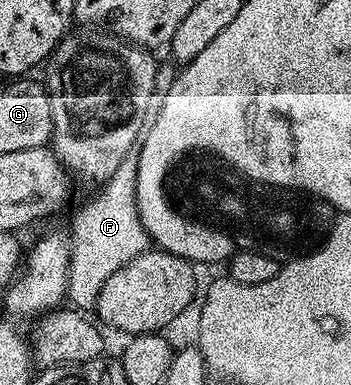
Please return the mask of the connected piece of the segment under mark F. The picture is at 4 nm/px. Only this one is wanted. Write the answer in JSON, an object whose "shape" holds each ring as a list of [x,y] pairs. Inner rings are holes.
{"shape":[[[146,125],[139,132],[138,137],[131,144],[130,150],[122,161],[118,164],[111,178],[103,183],[103,188],[97,198],[92,199],[84,205],[76,214],[71,230],[68,230],[69,255],[68,255],[68,282],[66,296],[75,309],[89,311],[96,305],[98,294],[101,293],[102,286],[106,284],[106,279],[114,274],[115,270],[120,269],[128,261],[143,253],[150,244],[150,237],[144,228],[144,224],[137,214],[136,186],[138,158],[141,148],[145,145],[146,137],[149,134],[150,126]]]}

